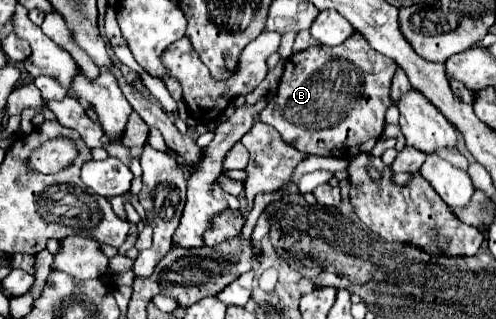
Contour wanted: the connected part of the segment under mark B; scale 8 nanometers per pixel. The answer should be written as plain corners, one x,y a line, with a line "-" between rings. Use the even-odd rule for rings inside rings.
355,33
345,45
337,47
309,47
301,53
293,53
287,63
285,71
277,89
277,95
265,111
261,113
261,121
275,127
283,141
303,155
321,155
321,157
345,157
353,159
357,153
369,153
375,143
381,137
381,131
385,127
385,111
393,105
389,87
393,77
393,65
395,61
389,61
389,57
377,53
369,47
369,43

